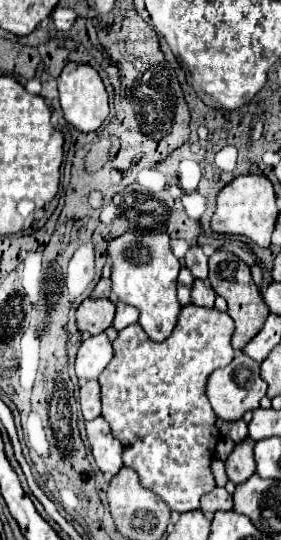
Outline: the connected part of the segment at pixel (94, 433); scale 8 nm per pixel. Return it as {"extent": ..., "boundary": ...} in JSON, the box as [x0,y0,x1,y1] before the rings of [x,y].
{"extent":[85,416,123,476],"boundary":[[[103,416],[91,422],[85,422],[85,426],[87,426],[87,438],[91,444],[91,452],[93,452],[93,458],[99,470],[107,476],[115,476],[123,468],[121,442],[111,434],[111,428]]]}

